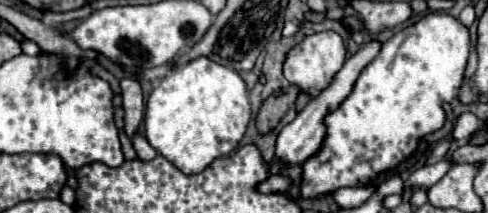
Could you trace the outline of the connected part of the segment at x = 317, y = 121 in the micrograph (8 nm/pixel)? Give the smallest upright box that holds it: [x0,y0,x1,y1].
[275,42,381,164]

